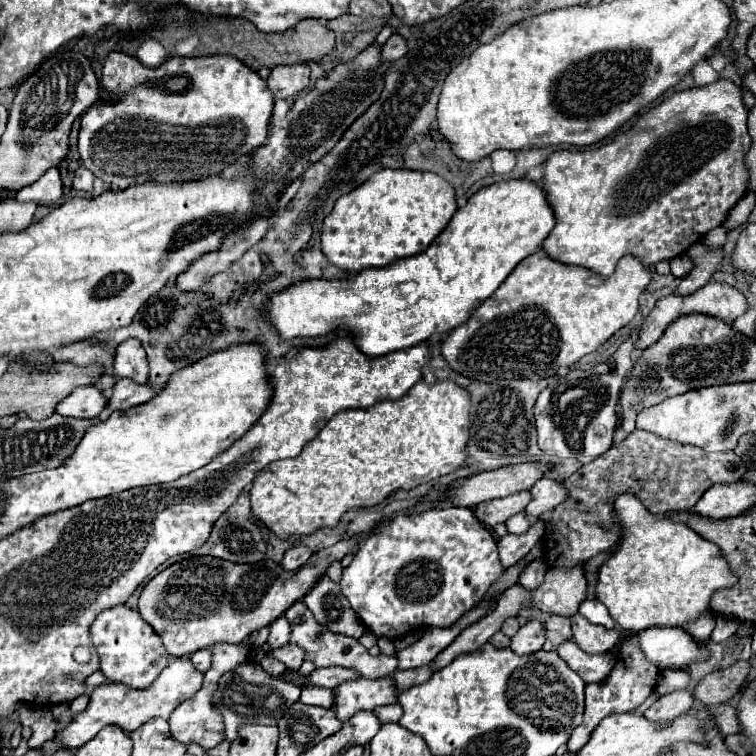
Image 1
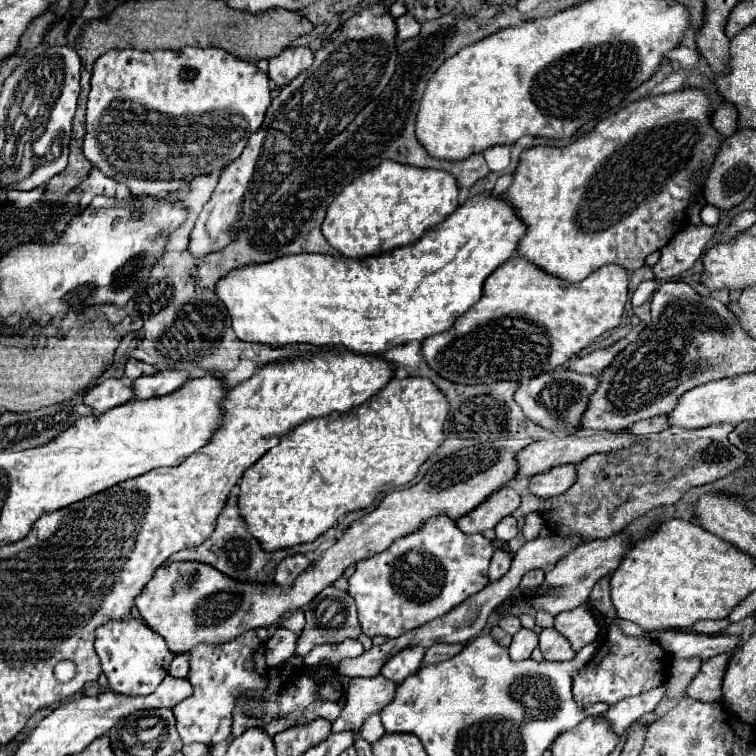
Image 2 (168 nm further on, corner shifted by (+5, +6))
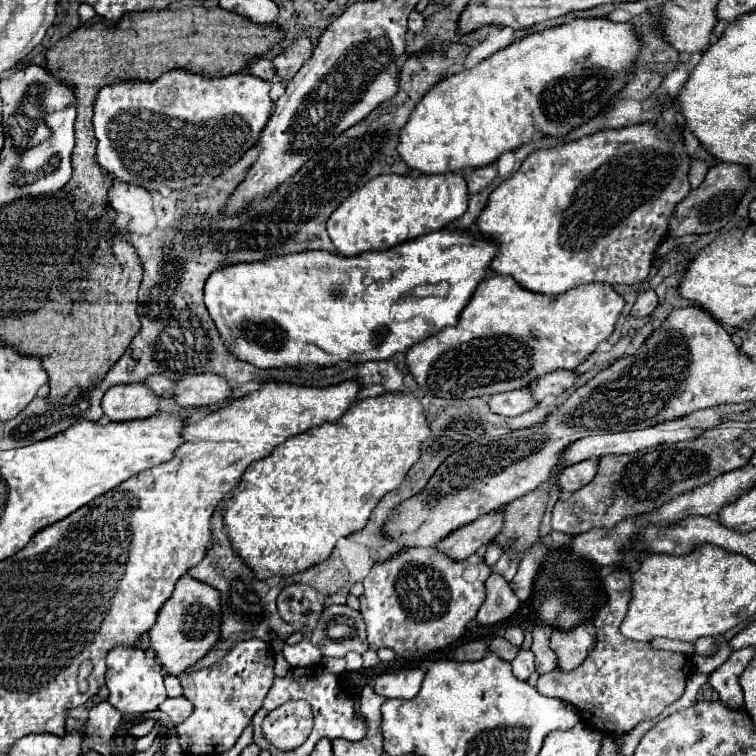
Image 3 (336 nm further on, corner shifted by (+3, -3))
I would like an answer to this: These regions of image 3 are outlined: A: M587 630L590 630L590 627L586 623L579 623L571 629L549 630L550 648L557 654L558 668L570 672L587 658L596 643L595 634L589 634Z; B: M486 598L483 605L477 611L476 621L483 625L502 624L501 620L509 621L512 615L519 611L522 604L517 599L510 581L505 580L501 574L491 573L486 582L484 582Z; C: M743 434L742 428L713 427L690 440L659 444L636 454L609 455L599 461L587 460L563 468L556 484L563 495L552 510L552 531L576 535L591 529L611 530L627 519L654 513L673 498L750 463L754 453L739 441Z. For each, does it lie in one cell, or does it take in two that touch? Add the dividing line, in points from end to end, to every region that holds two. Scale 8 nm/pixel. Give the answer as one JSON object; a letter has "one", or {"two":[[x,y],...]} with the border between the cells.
{"A":"one","B":"one","C":{"two":[[598,461],[595,473],[587,483],[574,492],[568,492],[563,495]]}}

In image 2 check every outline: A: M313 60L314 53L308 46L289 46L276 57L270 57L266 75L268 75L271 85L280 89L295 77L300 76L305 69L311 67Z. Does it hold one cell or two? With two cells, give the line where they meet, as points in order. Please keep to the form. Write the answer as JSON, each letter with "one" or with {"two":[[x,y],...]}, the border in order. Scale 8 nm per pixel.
{"A":"one"}

